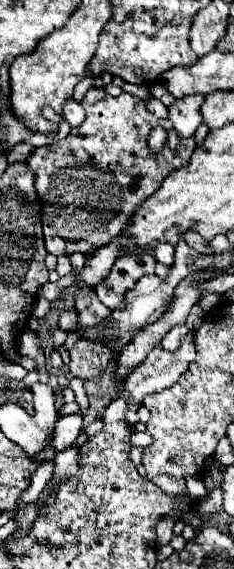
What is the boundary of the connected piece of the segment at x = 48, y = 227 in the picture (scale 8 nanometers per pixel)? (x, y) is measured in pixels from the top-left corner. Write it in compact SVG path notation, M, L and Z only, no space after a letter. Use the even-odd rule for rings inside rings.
M91 88L83 102L81 102L87 118L81 126L71 128L69 136L49 144L35 148L21 164L29 166L35 174L35 190L41 200L43 210L43 234L45 234L45 248L53 256L71 256L75 252L93 252L99 246L109 244L113 238L131 224L135 210L159 190L163 180L177 168L187 166L191 154L195 150L195 140L187 138L181 140L173 128L171 120L159 120L157 116L149 114L143 100L131 94L121 94L117 98L105 94L101 88ZM153 126L163 126L169 132L167 148L159 156L151 156L147 150L147 136Z

